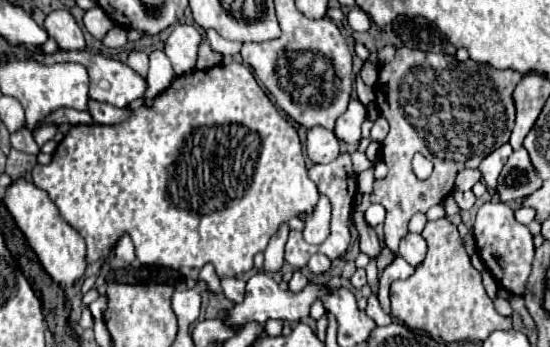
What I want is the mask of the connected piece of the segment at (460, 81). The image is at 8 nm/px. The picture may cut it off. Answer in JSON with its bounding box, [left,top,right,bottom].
[371,47,521,255]

